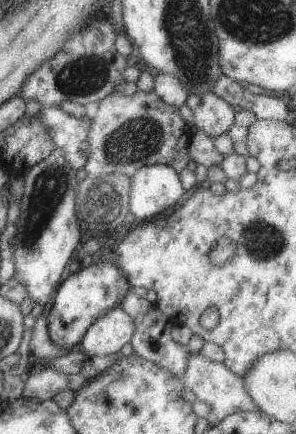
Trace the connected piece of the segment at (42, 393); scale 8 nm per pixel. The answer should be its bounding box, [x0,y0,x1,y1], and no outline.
[21,368,67,401]

